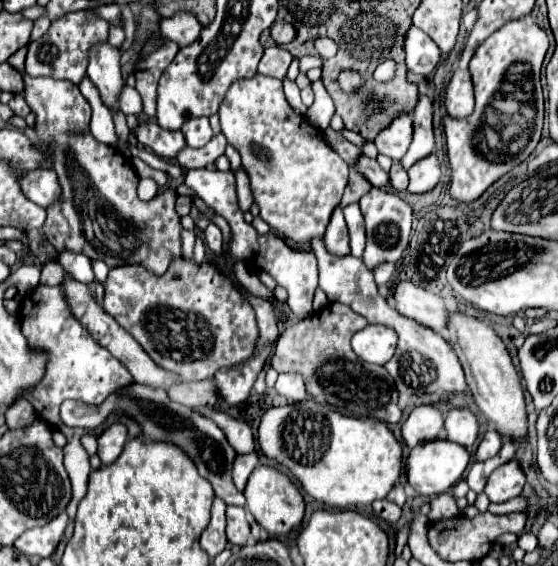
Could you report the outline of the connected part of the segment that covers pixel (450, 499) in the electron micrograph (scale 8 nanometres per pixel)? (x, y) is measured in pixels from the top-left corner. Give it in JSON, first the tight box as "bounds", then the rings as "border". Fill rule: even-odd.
{"bounds":[428,493,458,521],"border":[[[442,493],[442,495],[436,495],[432,501],[432,509],[428,513],[428,521],[440,521],[440,519],[446,519],[446,517],[454,517],[458,515],[458,505],[456,505],[456,497],[454,493]]]}

